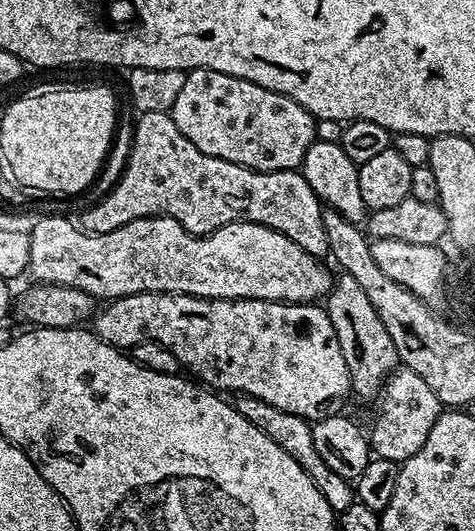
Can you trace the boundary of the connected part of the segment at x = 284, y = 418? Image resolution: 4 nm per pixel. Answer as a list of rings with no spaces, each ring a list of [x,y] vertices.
[[[239,395],[234,400],[233,406],[250,423],[257,425],[257,429],[261,429],[273,441],[277,441],[277,445],[281,445],[281,449],[285,449],[285,453],[289,453],[289,457],[293,457],[297,461],[297,465],[301,465],[301,469],[305,469],[305,473],[311,478],[313,485],[317,485],[317,489],[321,489],[325,501],[329,501],[329,505],[336,513],[345,510],[350,503],[356,502],[357,496],[352,484],[348,480],[342,479],[337,473],[333,473],[333,469],[329,469],[329,465],[325,465],[325,461],[321,461],[321,453],[317,453],[317,449],[313,446],[312,424],[308,420],[297,417],[293,413],[285,413],[265,401],[254,399],[252,395]]]

